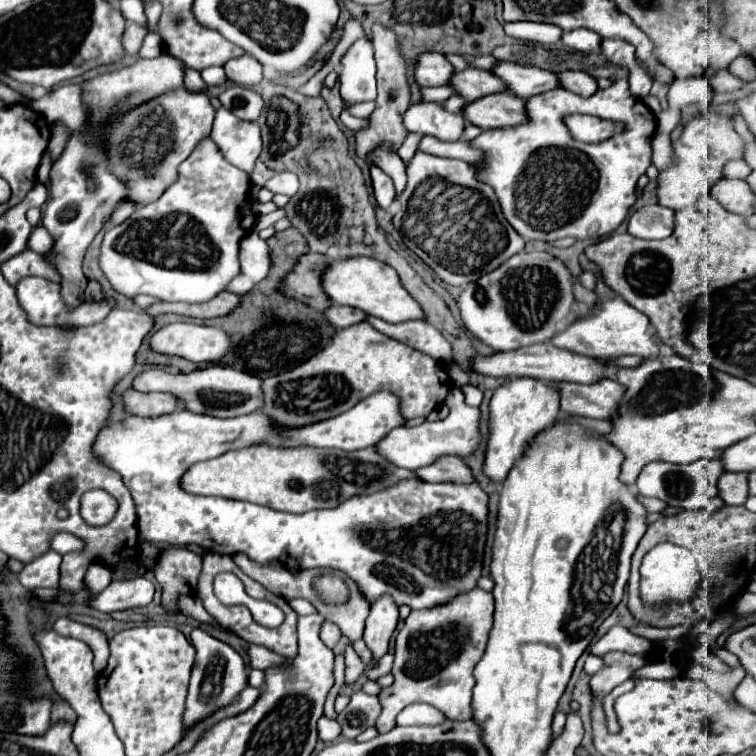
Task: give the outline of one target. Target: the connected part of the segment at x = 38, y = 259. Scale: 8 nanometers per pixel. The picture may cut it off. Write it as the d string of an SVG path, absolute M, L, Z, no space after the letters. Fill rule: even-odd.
M24 250L18 256L4 262L2 274L10 286L16 286L22 278L28 276L42 276L46 280L54 278L54 282L58 282L58 274L54 274L54 268L42 258L42 254L34 250Z

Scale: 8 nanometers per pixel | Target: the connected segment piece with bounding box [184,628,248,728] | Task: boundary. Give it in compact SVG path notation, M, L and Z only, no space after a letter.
M194 628L190 638L196 648L196 660L194 660L192 678L190 678L190 694L186 700L184 728L196 724L200 718L212 714L214 710L230 704L240 694L240 690L246 686L246 680L248 680L246 664L232 646L214 638L210 632L206 632L202 628Z

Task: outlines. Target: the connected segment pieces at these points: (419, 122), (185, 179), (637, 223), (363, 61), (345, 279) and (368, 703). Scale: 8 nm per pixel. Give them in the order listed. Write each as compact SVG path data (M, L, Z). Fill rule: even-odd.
M412 104L404 114L404 122L410 132L428 134L442 142L458 142L464 134L462 116L446 112L440 104Z
M206 136L194 148L194 154L180 164L178 180L156 202L136 208L126 222L104 232L98 256L102 274L118 294L128 298L136 294L150 294L166 302L206 302L214 298L214 294L222 292L240 270L238 244L248 232L244 224L246 214L250 214L246 210L250 202L248 188L248 174L226 162L214 140Z
M654 204L636 210L630 216L628 232L646 240L662 240L674 230L674 210Z
M368 38L356 40L340 64L340 96L344 104L376 100L376 60Z
M352 256L344 260L328 260L322 272L322 290L332 300L332 304L346 304L364 310L370 316L382 318L386 322L406 322L424 318L422 308L412 300L412 296L402 288L398 274L384 262L368 256Z
M354 692L350 698L350 704L338 714L336 720L342 726L342 734L346 738L354 740L366 728L376 724L380 710L382 708L380 708L380 702L376 696L368 696L364 692Z

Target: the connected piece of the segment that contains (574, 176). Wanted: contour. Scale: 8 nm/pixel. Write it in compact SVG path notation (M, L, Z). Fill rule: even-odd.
M614 80L610 88L596 90L584 98L566 88L554 88L544 94L526 100L526 122L510 128L484 130L478 138L470 140L468 146L484 154L480 168L476 168L476 180L494 188L504 218L524 240L552 242L558 238L592 240L612 234L622 220L628 216L630 206L636 202L636 180L646 172L652 158L652 138L656 130L656 118L646 104L630 94L626 80ZM590 114L604 120L620 120L626 124L626 132L600 144L576 142L566 124L564 116Z

